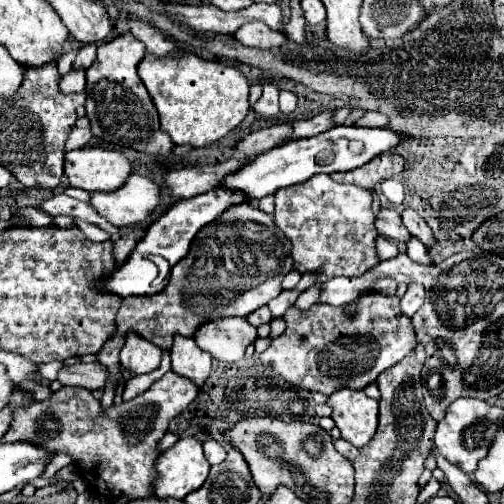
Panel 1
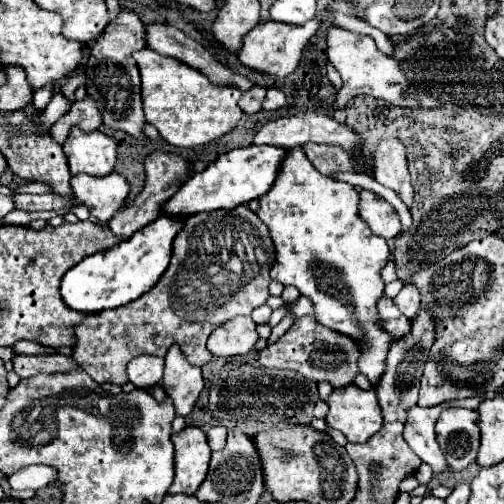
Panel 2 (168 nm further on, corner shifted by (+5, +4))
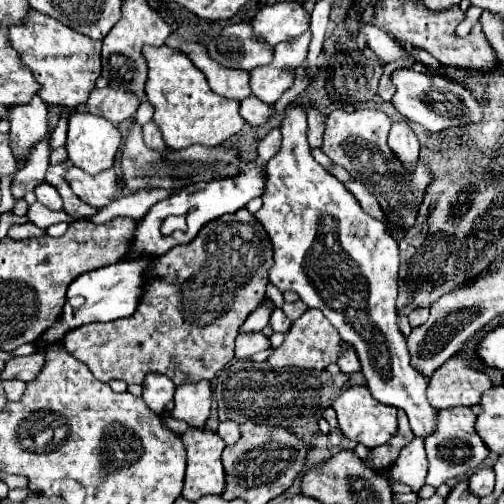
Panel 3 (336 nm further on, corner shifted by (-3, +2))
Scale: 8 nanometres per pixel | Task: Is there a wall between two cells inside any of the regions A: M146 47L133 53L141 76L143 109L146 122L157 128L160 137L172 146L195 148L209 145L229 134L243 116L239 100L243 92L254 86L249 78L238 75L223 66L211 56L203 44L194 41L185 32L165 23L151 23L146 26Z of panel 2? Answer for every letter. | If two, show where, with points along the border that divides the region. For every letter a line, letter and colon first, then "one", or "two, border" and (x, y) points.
A: two, border (146, 47), (201, 70), (215, 83), (230, 82), (242, 92)

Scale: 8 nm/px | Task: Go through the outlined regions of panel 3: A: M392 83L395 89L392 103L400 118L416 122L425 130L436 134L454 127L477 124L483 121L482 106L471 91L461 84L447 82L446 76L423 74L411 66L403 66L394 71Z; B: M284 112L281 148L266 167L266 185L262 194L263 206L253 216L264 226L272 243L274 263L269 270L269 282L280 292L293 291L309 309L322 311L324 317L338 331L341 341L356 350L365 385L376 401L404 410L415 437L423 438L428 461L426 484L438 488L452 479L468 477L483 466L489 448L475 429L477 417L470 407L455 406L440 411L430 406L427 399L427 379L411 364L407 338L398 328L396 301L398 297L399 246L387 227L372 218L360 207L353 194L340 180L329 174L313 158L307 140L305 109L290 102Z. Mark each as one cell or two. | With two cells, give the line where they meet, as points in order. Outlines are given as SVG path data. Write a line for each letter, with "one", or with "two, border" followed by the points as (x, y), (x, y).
A: one
B: two, border (437, 411), (435, 414), (436, 424), (425, 439)

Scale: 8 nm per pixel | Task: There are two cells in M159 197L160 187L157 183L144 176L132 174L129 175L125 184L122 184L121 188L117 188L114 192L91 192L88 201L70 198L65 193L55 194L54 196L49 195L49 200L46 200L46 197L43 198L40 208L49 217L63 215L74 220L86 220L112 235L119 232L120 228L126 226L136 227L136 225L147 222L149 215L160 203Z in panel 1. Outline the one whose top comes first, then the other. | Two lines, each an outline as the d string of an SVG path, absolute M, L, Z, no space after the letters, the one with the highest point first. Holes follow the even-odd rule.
M132 174L114 192L91 192L88 203L102 219L120 229L147 222L149 215L160 203L159 197L160 187L157 183Z
M65 193L55 194L54 196L49 195L48 198L49 200L46 200L46 197L43 198L40 208L46 212L49 217L60 215L68 216L74 220L81 219L96 224L101 230L110 235L119 232L119 229L113 227L113 224L102 219L102 216L98 215L97 210L95 210L88 201L70 198L66 196Z

